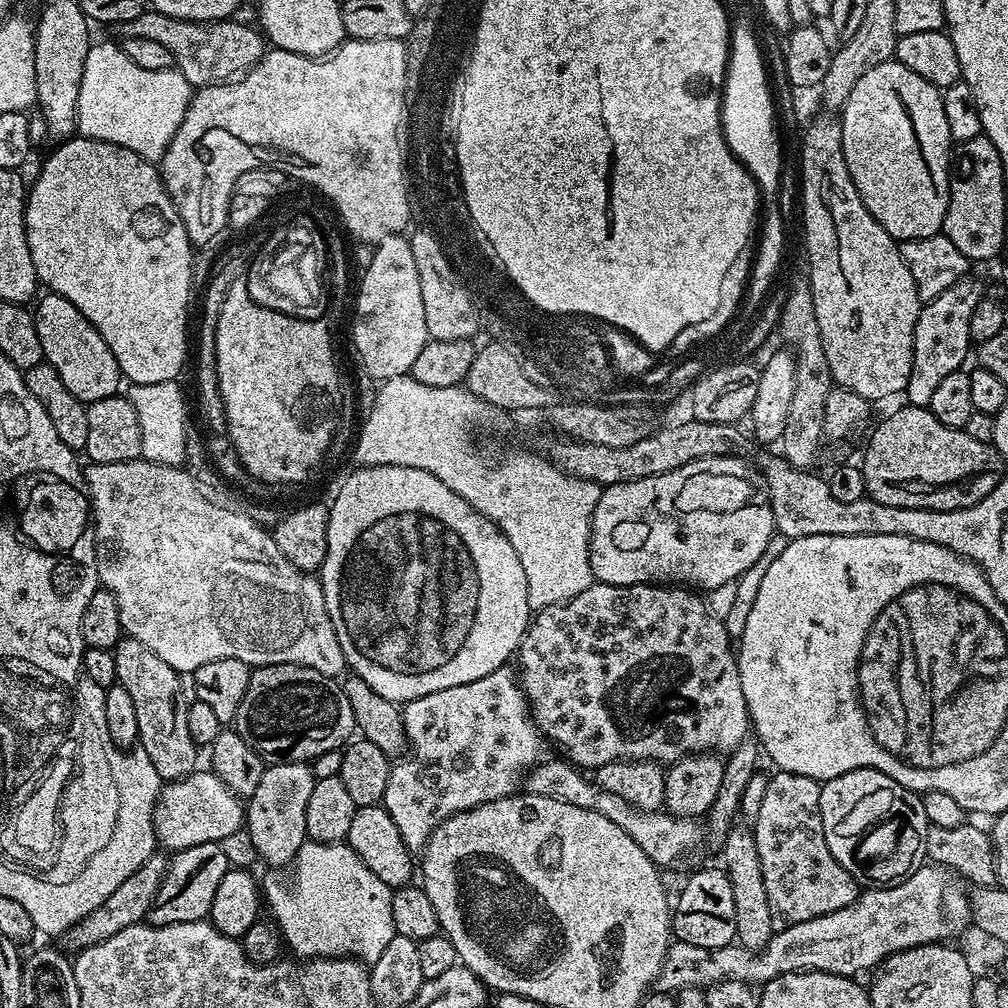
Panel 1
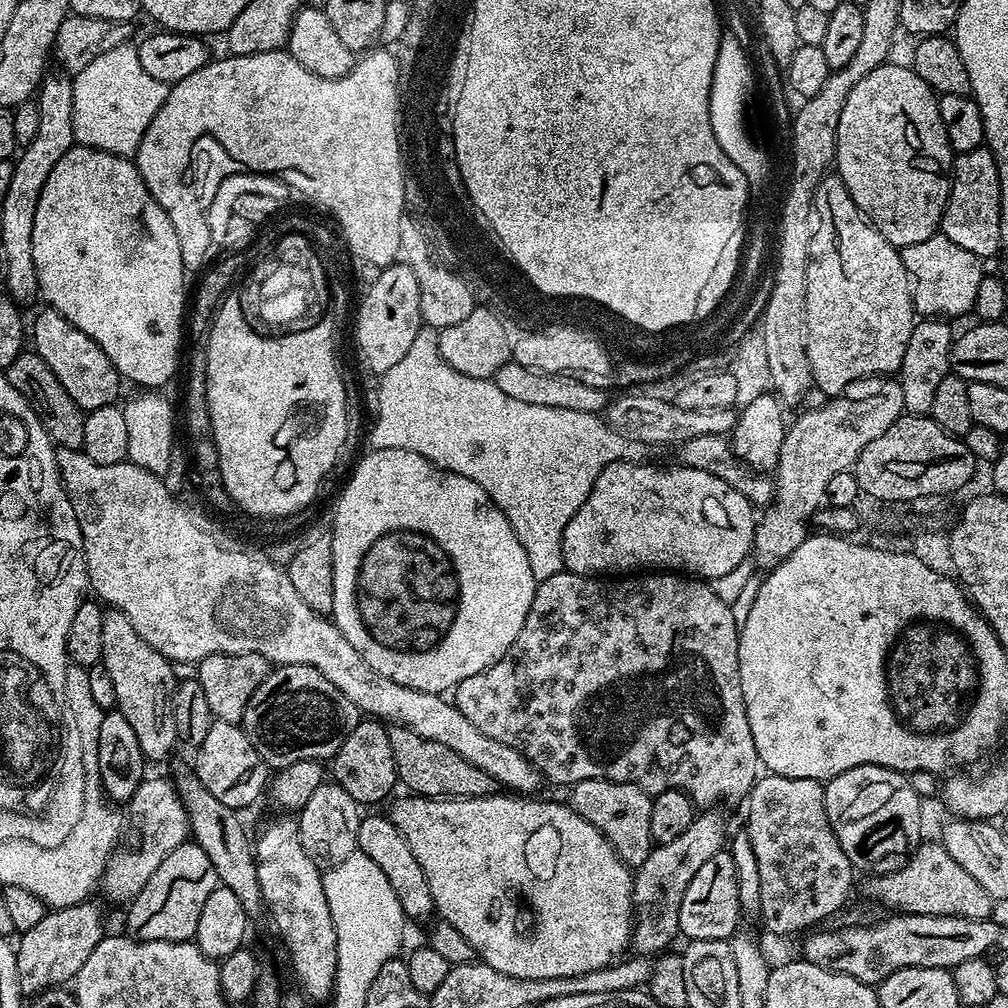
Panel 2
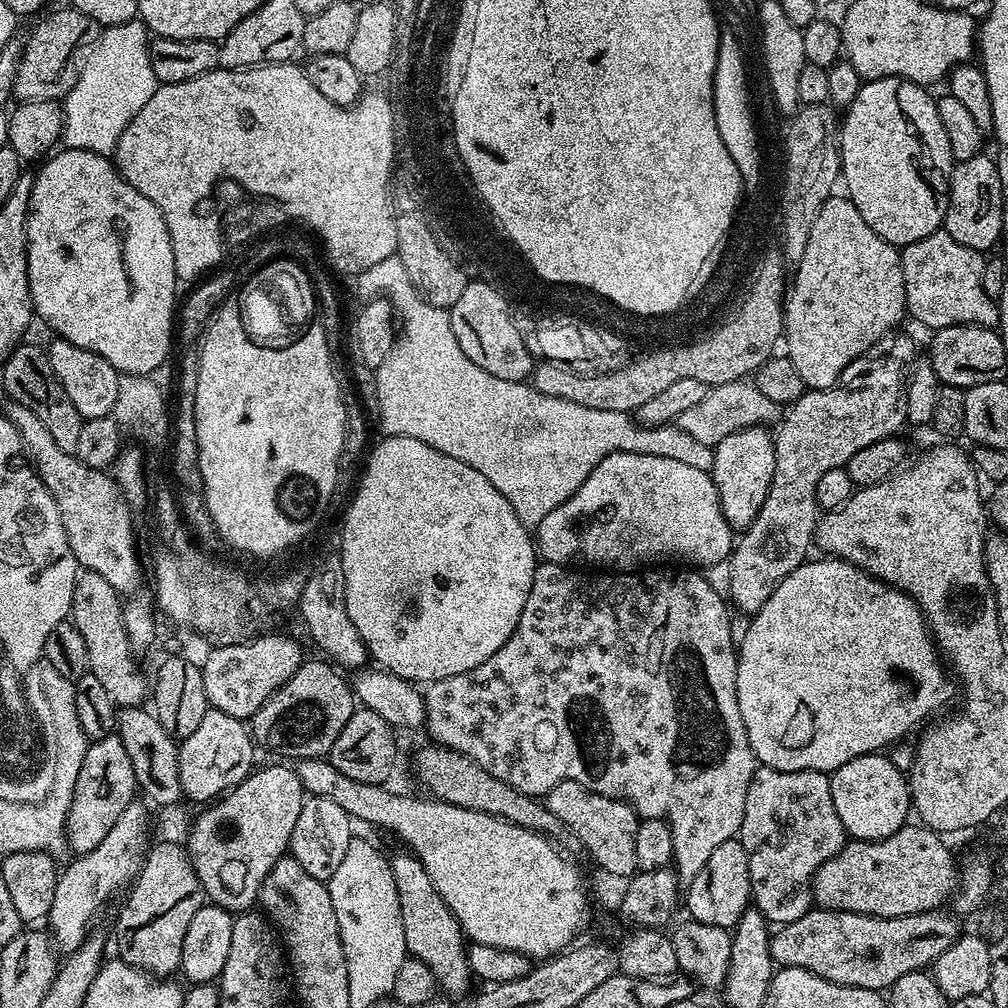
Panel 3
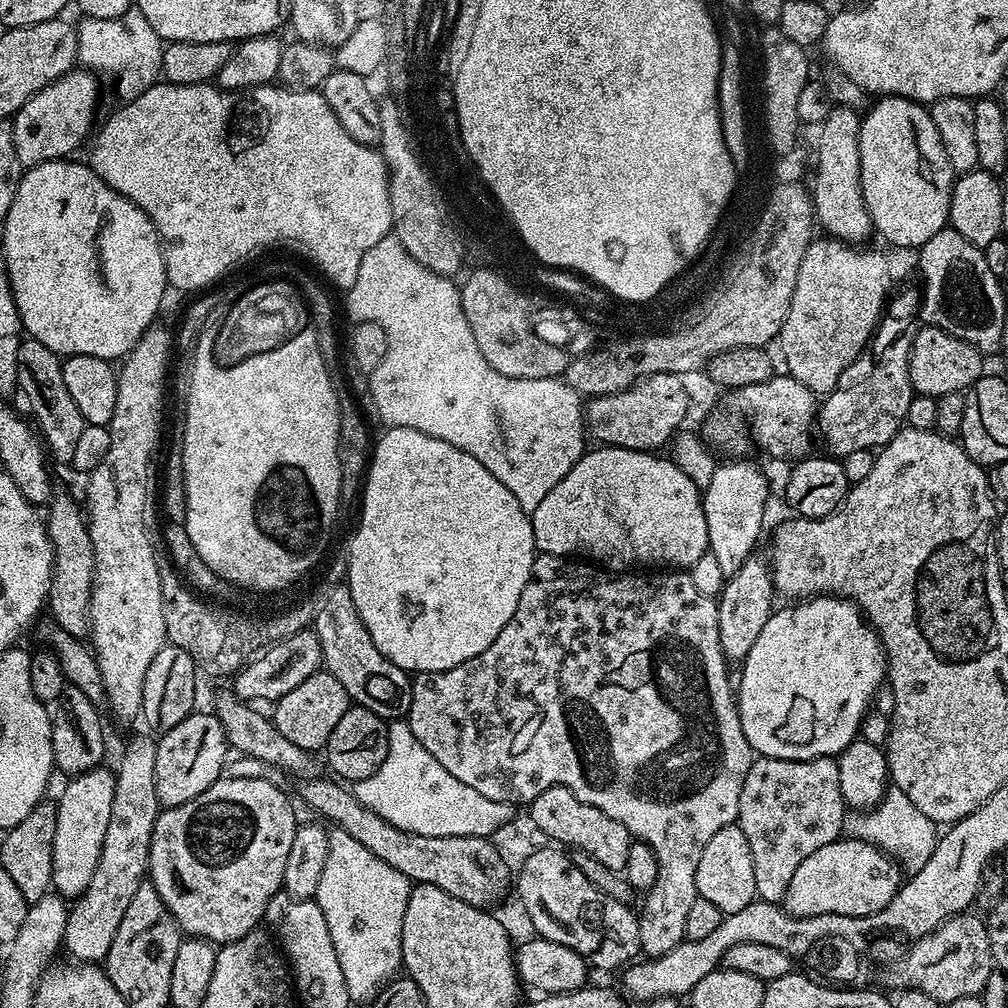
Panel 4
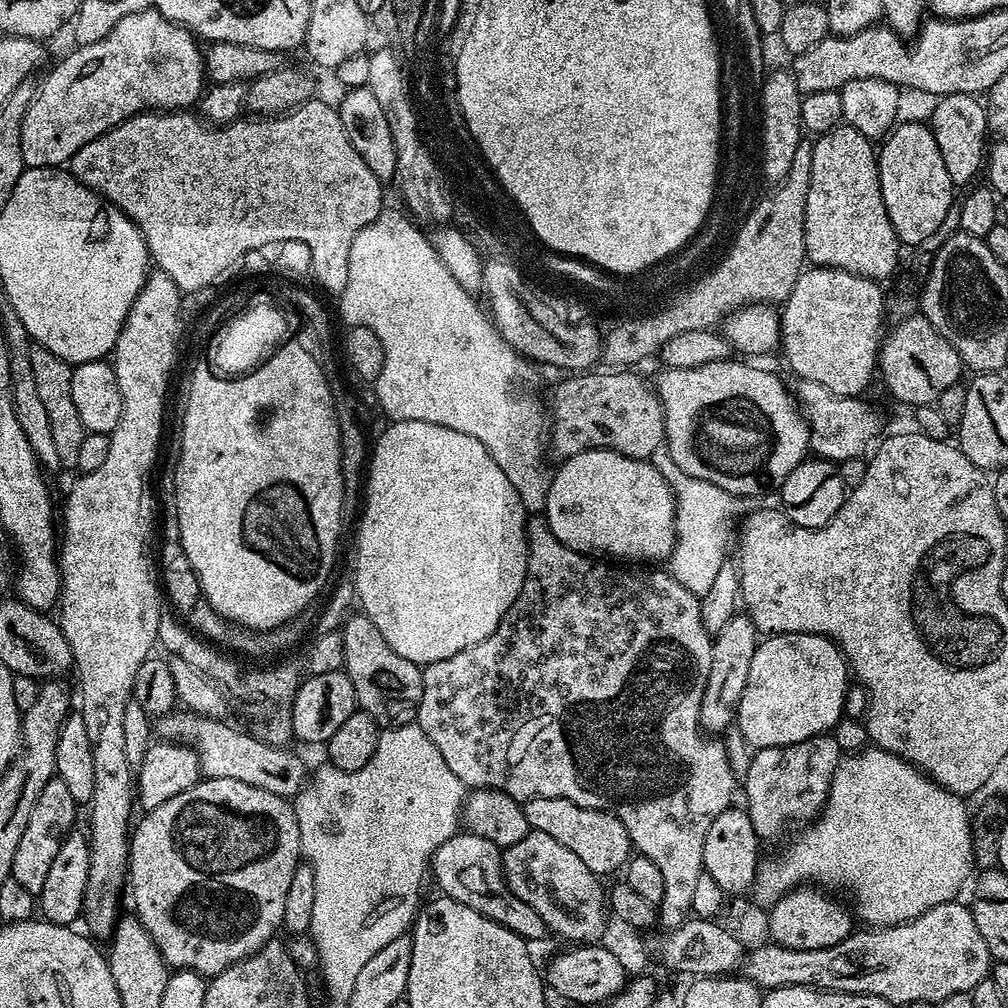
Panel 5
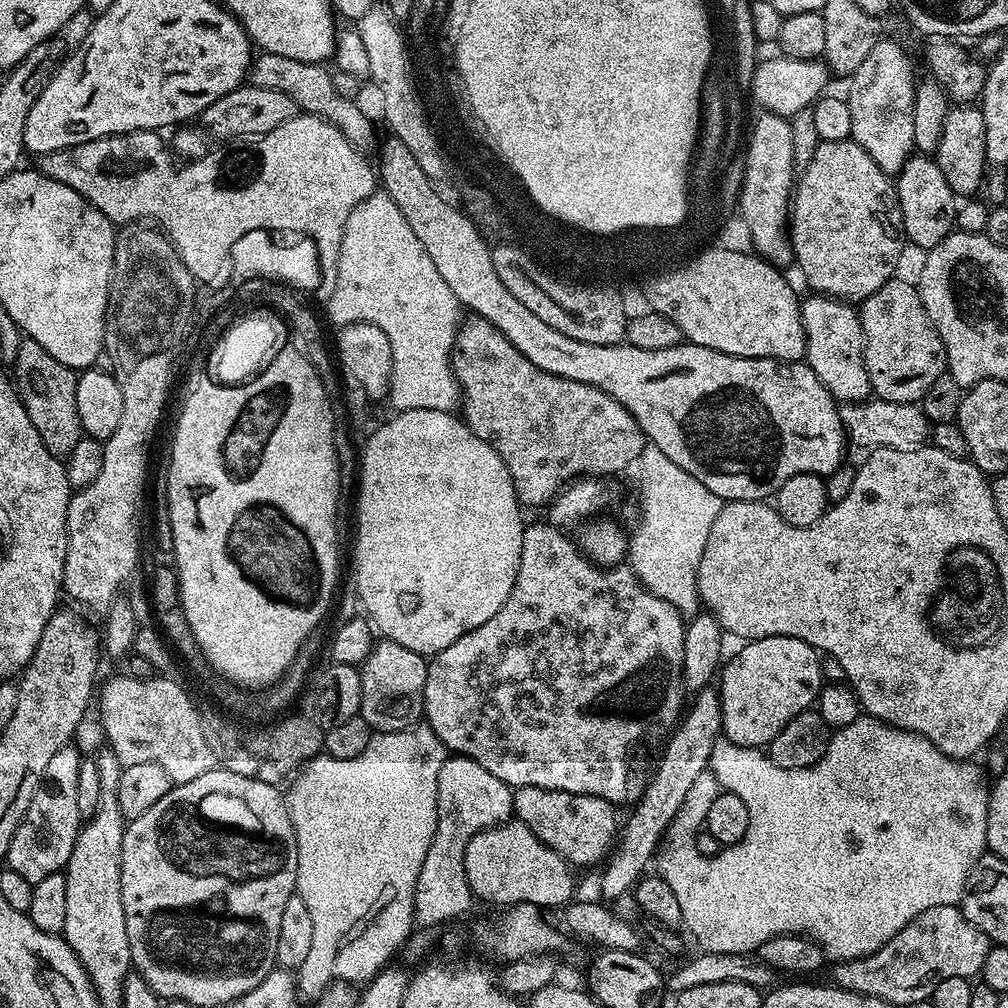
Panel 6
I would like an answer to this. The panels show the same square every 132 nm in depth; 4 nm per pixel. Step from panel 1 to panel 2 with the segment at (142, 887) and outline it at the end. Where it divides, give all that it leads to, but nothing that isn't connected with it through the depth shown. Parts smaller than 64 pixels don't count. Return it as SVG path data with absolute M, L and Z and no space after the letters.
M93 902L75 904L65 908L45 911L38 926L30 926L20 937L20 945L15 945L16 980L24 994L43 992L65 982L75 981L78 970L86 963L86 958L94 954L94 946L106 935L104 912Z

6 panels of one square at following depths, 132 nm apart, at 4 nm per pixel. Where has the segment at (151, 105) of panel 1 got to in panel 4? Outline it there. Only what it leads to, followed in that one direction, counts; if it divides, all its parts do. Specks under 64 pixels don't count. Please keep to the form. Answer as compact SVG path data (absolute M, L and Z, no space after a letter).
M134 6L118 18L84 16L81 21L76 24L78 34L76 59L87 71L97 77L105 81L112 80L117 94L121 96L119 98L121 101L133 100L161 79L160 67L164 44L154 30L154 26L146 22L146 14L142 14L140 8Z

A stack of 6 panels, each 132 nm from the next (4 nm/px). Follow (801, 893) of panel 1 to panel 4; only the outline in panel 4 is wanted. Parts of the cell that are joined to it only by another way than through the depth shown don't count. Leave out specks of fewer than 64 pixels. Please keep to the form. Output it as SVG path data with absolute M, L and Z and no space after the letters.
M769 756L753 759L750 770L746 774L746 782L742 782L742 798L738 802L738 823L742 834L746 834L746 842L750 842L750 855L754 858L754 886L757 897L771 904L780 904L786 894L786 886L790 886L790 878L794 878L798 866L802 866L802 861L810 858L810 854L814 854L814 850L819 850L822 846L830 846L830 842L841 839L842 833L845 831L846 805L842 786L838 782L838 759L831 756L810 758L809 760L787 760L786 758L770 758Z

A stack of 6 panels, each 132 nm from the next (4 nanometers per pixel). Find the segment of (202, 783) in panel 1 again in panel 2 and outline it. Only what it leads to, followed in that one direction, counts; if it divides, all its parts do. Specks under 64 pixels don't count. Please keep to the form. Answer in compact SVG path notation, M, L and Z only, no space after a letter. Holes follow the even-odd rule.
M149 775L141 780L138 790L134 790L132 799L126 808L132 815L132 828L136 831L136 848L124 848L113 852L104 871L102 892L116 904L127 905L150 882L150 874L158 870L158 865L166 854L178 850L189 839L188 811L182 806L176 785L171 779ZM124 848L124 849L123 849Z

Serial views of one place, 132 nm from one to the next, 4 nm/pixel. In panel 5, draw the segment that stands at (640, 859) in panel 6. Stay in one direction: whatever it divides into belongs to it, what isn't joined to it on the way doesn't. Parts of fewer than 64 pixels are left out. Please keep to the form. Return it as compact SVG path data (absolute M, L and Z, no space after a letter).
M737 614L715 633L711 648L710 672L707 675L706 690L703 691L702 706L699 707L701 729L710 734L722 734L733 725L746 676L750 674L750 663L758 643L758 633L751 617Z

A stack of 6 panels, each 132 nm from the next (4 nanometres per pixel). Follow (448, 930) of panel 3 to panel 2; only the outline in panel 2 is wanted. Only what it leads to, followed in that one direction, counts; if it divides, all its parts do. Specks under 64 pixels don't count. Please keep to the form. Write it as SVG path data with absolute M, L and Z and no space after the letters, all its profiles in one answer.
M365 815L361 819L356 831L356 847L359 852L366 854L366 858L370 858L370 862L374 862L381 868L382 874L386 874L394 894L398 894L398 902L409 921L433 915L432 895L418 866L418 858L414 858L414 850L406 846L406 838L402 838L398 826L394 826L394 822L390 822L387 815Z

